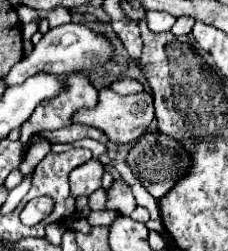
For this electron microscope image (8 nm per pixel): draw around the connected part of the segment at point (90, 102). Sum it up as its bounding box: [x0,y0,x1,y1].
[19,74,98,156]

